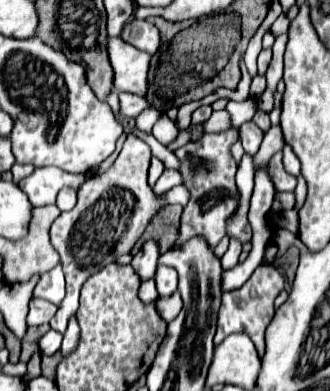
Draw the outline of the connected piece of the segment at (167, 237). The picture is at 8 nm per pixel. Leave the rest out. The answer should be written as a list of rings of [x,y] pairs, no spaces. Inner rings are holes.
[[[170,205],[170,207],[164,207],[154,219],[152,223],[148,225],[144,237],[138,241],[138,245],[132,249],[132,253],[136,253],[144,241],[148,239],[156,239],[158,245],[160,245],[160,251],[166,253],[172,245],[174,245],[174,239],[178,239],[178,231],[180,231],[180,215],[182,215],[182,205]]]

